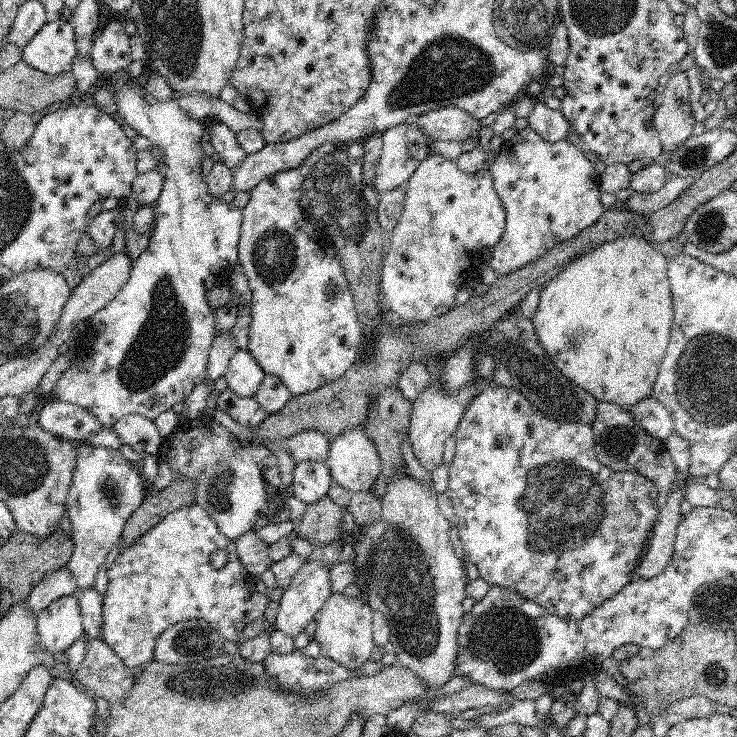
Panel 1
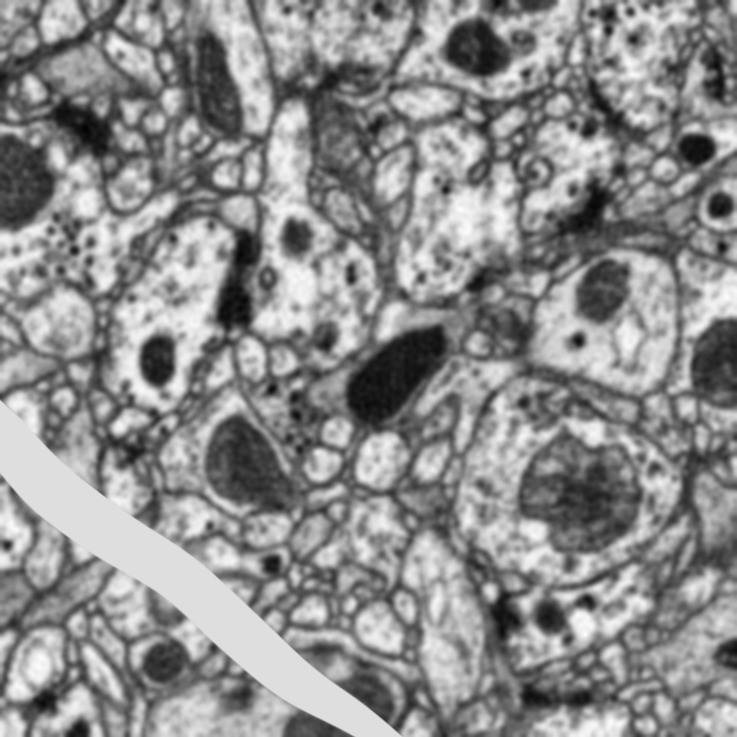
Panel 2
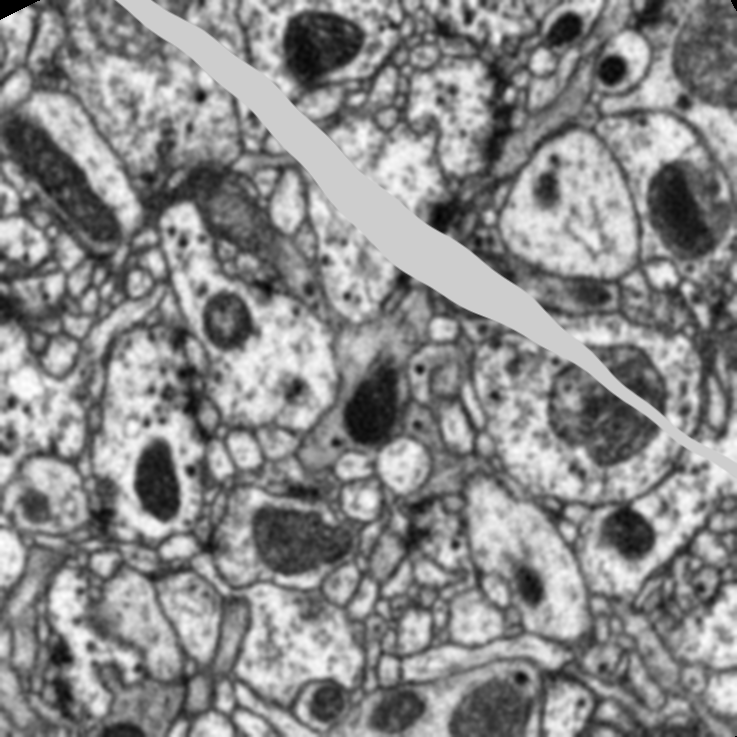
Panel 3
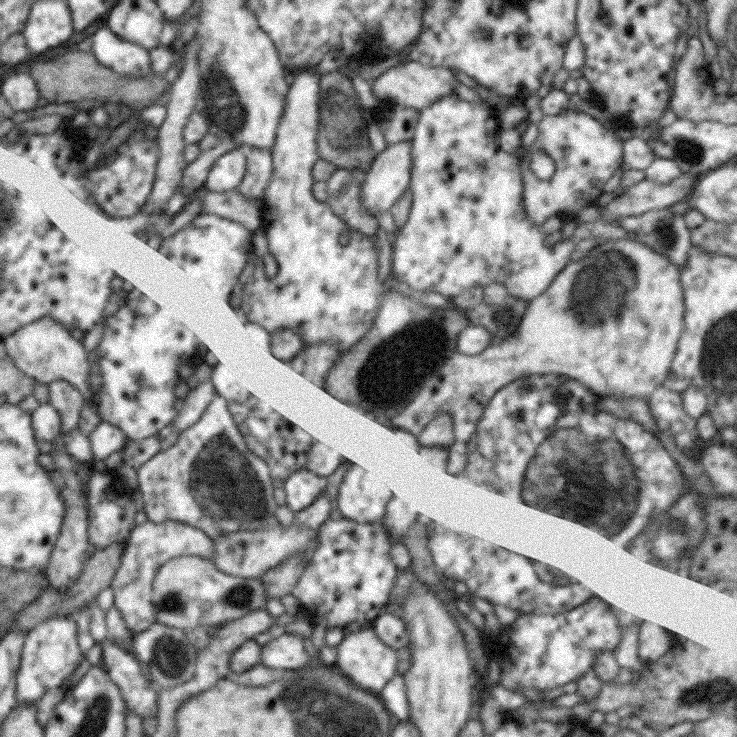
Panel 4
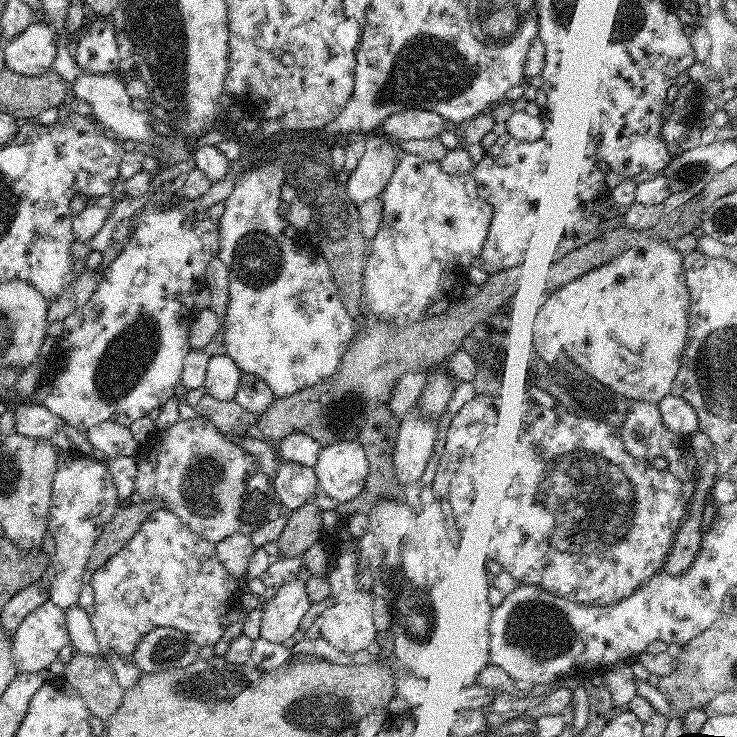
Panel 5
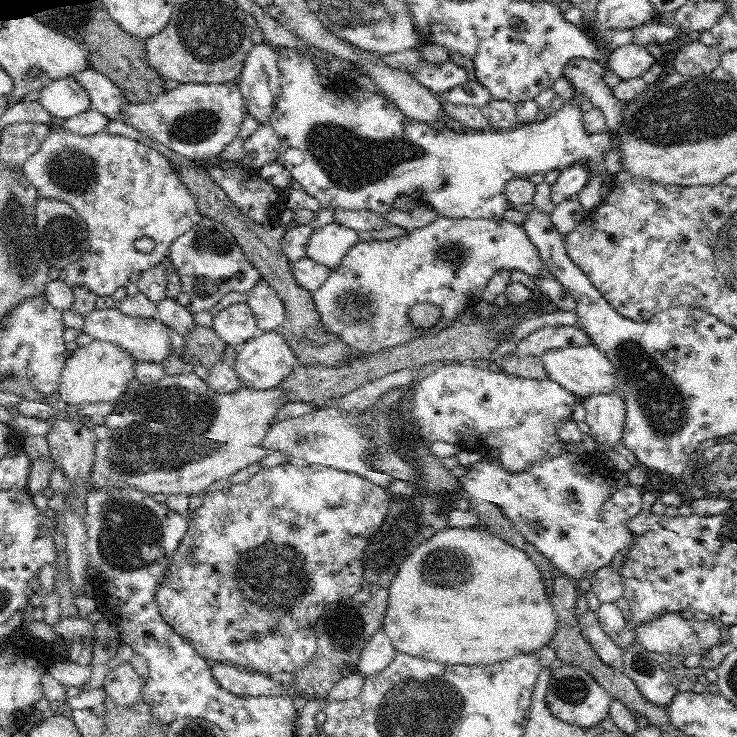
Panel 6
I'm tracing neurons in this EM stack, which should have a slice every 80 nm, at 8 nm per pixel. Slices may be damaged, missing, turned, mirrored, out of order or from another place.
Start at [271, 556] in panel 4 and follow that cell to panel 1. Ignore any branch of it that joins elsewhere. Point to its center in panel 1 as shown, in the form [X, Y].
[256, 555]

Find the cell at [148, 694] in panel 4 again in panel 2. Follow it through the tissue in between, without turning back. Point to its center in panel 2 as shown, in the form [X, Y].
[96, 670]

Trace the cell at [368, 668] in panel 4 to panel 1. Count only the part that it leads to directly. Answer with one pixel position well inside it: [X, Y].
[345, 630]

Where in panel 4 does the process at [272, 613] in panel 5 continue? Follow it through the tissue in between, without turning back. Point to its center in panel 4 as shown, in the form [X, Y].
[288, 653]

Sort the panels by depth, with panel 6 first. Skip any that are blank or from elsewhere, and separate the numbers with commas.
6, 1, 5, 3, 2, 4

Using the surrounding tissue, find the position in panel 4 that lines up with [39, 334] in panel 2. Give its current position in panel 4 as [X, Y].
[20, 356]

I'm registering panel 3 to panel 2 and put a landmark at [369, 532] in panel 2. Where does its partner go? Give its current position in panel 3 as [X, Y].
[436, 532]

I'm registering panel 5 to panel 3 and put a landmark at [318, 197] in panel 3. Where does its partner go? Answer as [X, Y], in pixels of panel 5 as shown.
[399, 189]

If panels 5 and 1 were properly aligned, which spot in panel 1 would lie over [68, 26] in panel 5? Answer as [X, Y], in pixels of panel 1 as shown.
[86, 21]

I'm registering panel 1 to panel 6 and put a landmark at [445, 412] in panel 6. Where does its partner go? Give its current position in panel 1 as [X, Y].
[427, 286]

